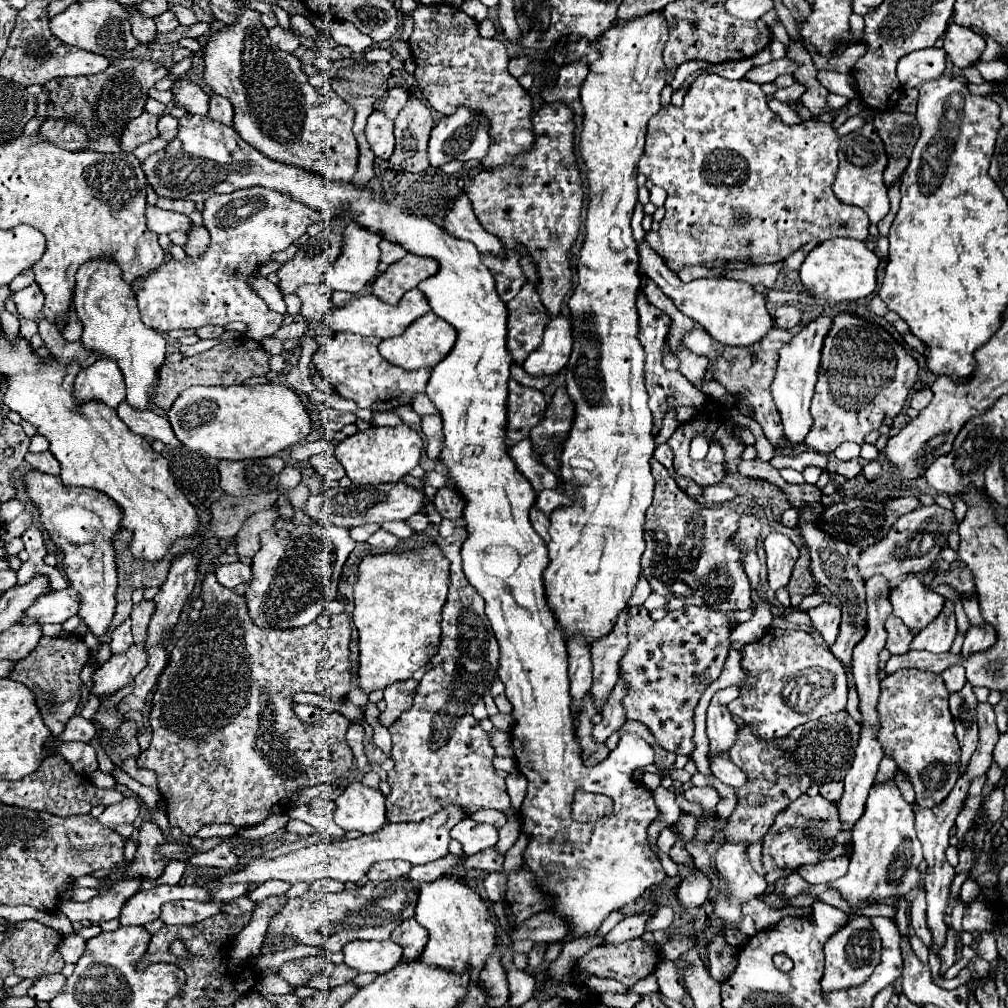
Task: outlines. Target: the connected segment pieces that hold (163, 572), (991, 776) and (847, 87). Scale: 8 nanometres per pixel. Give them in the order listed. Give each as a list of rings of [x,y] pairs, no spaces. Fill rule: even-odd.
[[[118,529],[114,535],[114,551],[116,551],[116,571],[118,571],[118,589],[116,589],[116,613],[110,623],[110,629],[106,631],[106,637],[102,641],[110,643],[114,629],[130,617],[130,595],[138,587],[160,587],[170,571],[170,557],[166,561],[158,561],[158,565],[146,565],[144,561],[138,561],[130,553],[130,533],[126,529]]]
[[[992,763],[992,767],[988,769],[988,781],[986,781],[986,785],[984,785],[984,799],[988,799],[988,795],[992,793],[992,789],[994,789],[994,785],[998,783],[998,779],[1002,777],[1002,771],[998,769],[998,765],[996,763]]]
[[[818,71],[818,81],[830,89],[832,93],[844,95],[848,99],[856,99],[856,89],[854,89],[854,79],[850,73],[836,73],[836,71]]]

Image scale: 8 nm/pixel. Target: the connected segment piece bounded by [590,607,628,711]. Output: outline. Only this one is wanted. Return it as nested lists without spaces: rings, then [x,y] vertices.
[[[628,607],[620,613],[618,623],[614,631],[592,645],[592,689],[590,695],[594,699],[594,705],[598,711],[602,711],[610,691],[614,689],[618,681],[618,661],[626,649],[626,619],[628,619]]]

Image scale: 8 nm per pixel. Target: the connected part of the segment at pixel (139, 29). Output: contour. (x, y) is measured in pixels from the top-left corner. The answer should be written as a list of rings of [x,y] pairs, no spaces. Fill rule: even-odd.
[[[122,5],[132,17],[130,17],[130,25],[132,25],[132,33],[134,37],[142,43],[142,45],[148,45],[152,41],[152,37],[156,35],[156,25],[150,17],[142,17],[142,13],[138,13],[136,7],[128,7],[128,5]]]

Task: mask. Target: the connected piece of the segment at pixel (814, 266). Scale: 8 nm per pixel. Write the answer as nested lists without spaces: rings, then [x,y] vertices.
[[[830,239],[820,243],[800,267],[800,279],[808,291],[808,295],[818,297],[826,303],[842,303],[856,301],[868,297],[876,291],[876,271],[880,259],[874,251],[870,251],[862,241],[856,239]]]

